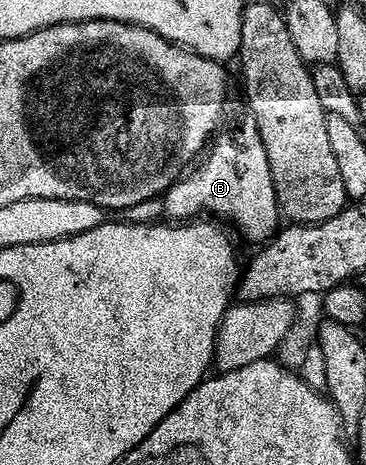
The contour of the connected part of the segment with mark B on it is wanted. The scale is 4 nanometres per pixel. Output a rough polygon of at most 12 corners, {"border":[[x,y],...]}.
{"border":[[252,119],[218,132],[165,192],[165,217],[214,213],[268,242],[283,214]]}

